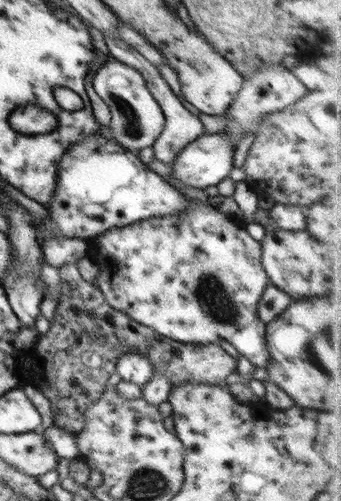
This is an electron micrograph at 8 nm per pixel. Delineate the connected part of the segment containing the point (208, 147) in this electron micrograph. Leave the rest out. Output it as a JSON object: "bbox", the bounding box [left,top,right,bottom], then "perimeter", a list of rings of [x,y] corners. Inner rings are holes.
{"bbox":[172,134,234,188],"perimeter":[[[227,134],[201,136],[185,146],[172,163],[176,182],[186,188],[217,186],[234,170],[234,147]]]}

